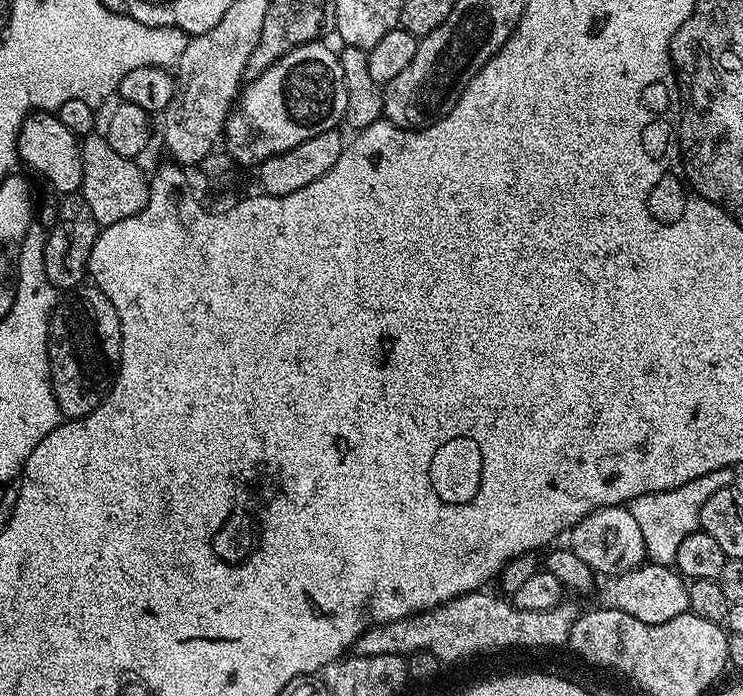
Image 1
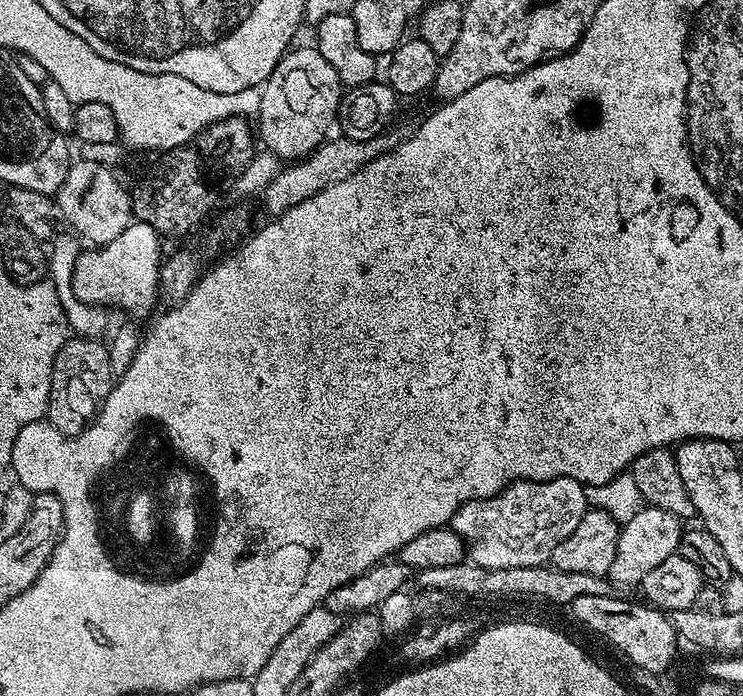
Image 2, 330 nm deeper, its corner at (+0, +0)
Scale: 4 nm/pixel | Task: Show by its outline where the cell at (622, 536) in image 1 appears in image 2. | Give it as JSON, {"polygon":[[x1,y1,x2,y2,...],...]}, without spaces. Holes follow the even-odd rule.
{"polygon":[[574,478,518,480,497,496,471,500,452,515,450,527,470,545,471,563,486,568,547,565,552,552,589,512,585,485]]}

